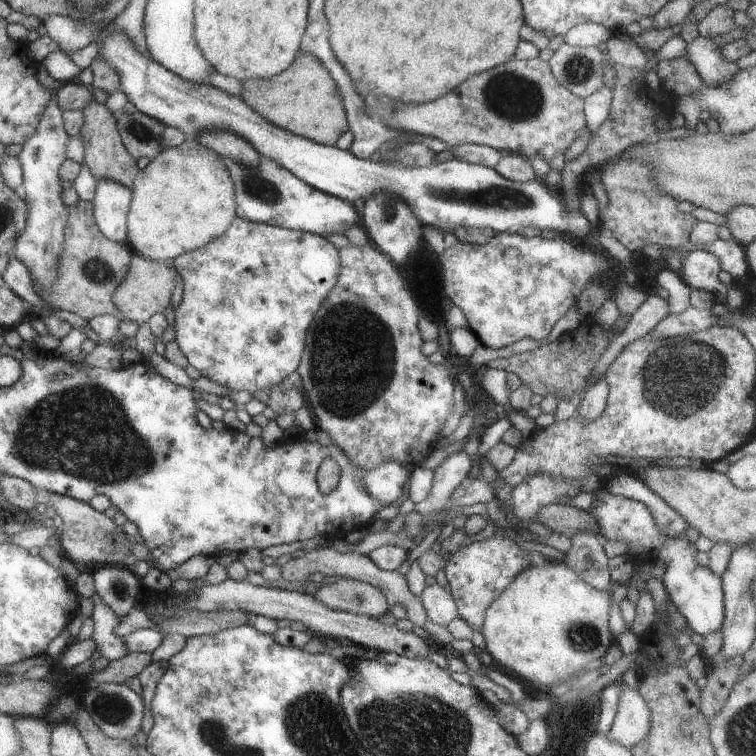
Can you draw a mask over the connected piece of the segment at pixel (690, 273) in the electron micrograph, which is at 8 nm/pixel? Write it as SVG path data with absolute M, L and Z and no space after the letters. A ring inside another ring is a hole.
M692 249L685 253L681 260L678 274L692 289L711 291L713 294L725 294L726 284L719 281L720 262L710 252L703 249Z

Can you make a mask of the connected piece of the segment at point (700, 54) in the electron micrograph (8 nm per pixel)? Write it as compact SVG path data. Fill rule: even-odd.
M697 36L692 42L685 43L685 50L687 50L685 58L694 66L705 87L716 87L717 85L727 83L739 70L735 62L732 63L721 56L721 53L713 45L710 38Z

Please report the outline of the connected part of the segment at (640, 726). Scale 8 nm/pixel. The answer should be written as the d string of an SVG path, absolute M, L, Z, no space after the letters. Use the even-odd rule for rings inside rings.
M623 683L620 686L614 719L605 735L629 748L646 735L649 717L649 709L641 695Z

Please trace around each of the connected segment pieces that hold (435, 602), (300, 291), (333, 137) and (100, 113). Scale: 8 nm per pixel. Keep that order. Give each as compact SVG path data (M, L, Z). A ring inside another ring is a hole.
M437 583L424 585L419 598L429 622L446 626L450 620L458 616L454 598Z
M235 217L221 236L211 239L207 244L199 248L178 254L173 259L172 266L181 277L181 282L183 282L181 303L174 310L174 341L178 344L187 364L191 365L201 377L223 385L231 391L247 390L252 394L255 390L261 388L270 389L273 385L280 384L285 376L291 374L297 368L307 327L315 311L321 306L323 299L328 295L329 290L333 288L338 279L340 260L337 249L325 237Z
M297 51L293 62L276 75L266 79L247 79L241 81L238 96L249 108L252 108L262 119L285 129L291 134L302 136L320 145L334 146L335 141L348 129L346 114L335 81L329 71L311 53Z
M92 88L91 96L93 100L89 101L80 110L82 114L80 137L84 144L84 153L81 161L87 166L96 182L99 179L111 179L123 186L130 187L133 177L138 171L136 159L124 149L116 129L116 114L111 113L104 105L109 95L104 90Z

